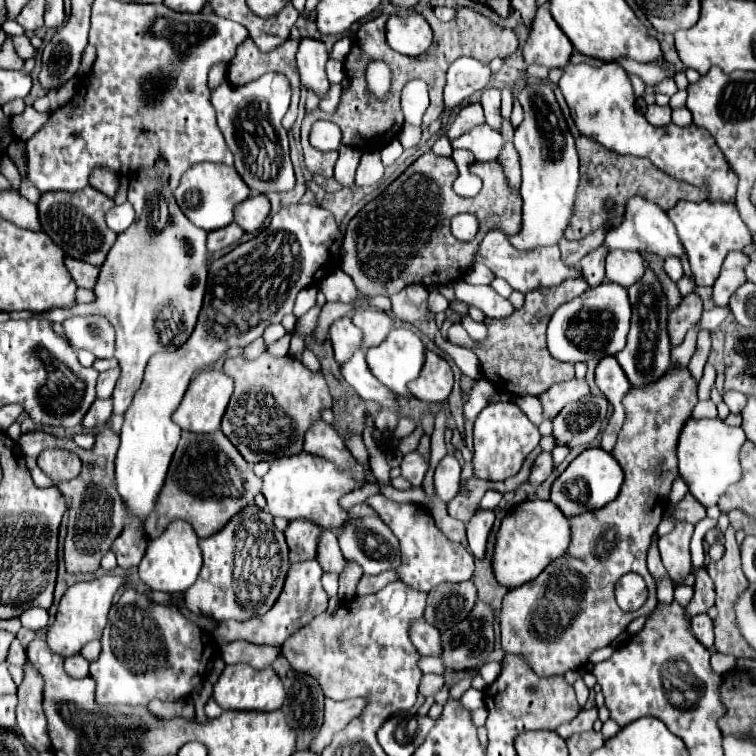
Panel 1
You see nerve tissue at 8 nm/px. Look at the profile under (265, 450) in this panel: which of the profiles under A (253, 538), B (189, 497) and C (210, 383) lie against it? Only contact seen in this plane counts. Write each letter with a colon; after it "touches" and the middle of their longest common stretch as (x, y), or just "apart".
A: apart
B: touches (235, 448)
C: touches (231, 394)

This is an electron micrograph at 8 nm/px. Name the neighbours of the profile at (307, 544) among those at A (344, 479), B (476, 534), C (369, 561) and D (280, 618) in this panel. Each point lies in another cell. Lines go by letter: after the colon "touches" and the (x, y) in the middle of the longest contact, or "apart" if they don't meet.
A: touches (308, 519)
B: apart
C: apart
D: touches (303, 561)

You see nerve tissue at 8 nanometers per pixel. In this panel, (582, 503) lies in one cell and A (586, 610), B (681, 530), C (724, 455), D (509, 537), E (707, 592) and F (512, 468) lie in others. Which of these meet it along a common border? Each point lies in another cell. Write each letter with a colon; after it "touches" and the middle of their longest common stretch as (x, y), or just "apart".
A: touches (617, 494)
B: apart
C: apart
D: touches (559, 508)
E: apart
F: apart

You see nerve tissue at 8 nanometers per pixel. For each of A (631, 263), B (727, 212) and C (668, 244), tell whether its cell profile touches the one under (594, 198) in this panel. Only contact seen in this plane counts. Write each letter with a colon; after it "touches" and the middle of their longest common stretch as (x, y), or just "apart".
A: apart
B: touches (687, 200)
C: touches (642, 198)

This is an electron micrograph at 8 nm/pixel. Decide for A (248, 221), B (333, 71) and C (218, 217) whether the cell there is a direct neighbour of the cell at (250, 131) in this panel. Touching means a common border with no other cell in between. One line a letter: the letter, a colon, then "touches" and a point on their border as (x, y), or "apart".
A: touches (259, 193)
B: apart
C: touches (242, 179)

